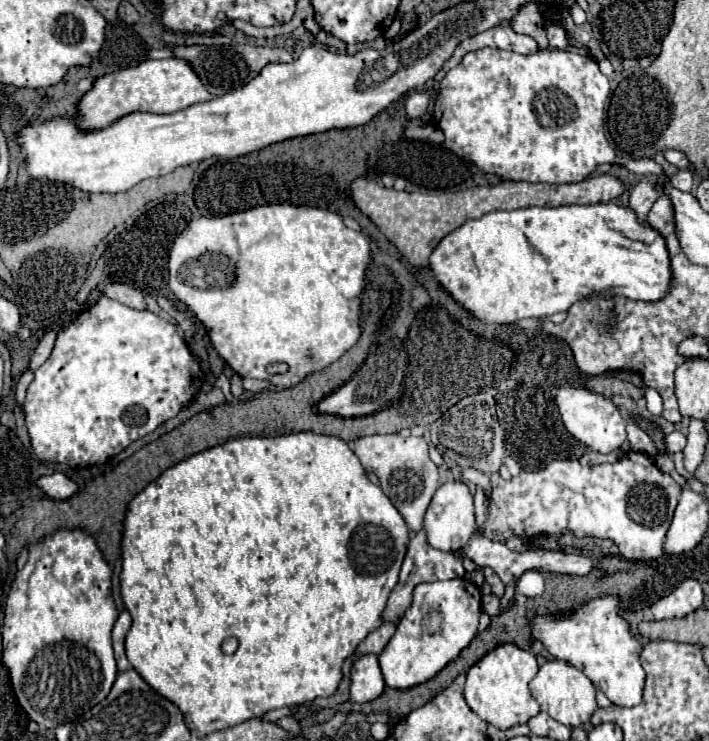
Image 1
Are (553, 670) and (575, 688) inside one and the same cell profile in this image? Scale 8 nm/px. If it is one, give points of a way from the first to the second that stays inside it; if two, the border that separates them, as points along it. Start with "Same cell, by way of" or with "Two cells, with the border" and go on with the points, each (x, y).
Same cell, by way of (570, 691)

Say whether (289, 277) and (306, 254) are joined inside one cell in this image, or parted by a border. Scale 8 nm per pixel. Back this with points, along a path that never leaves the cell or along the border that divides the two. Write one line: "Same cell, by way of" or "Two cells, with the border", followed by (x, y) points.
Same cell, by way of (301, 266)

